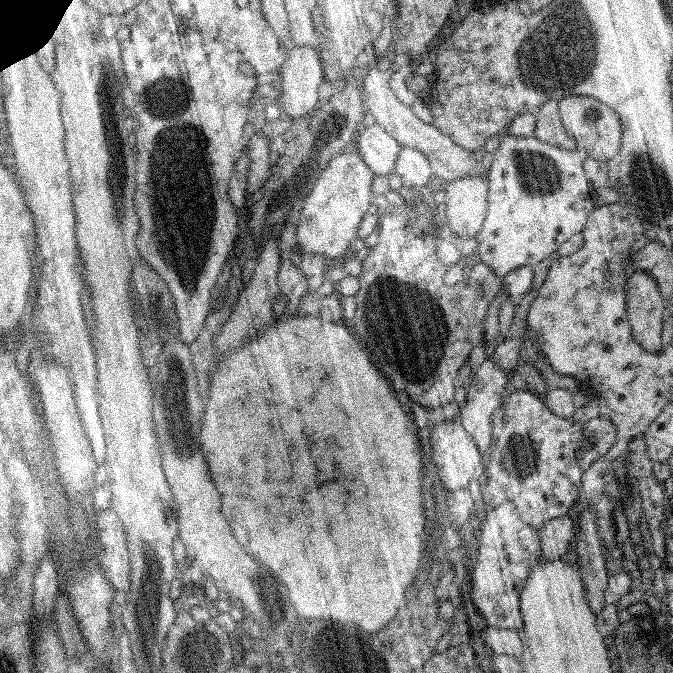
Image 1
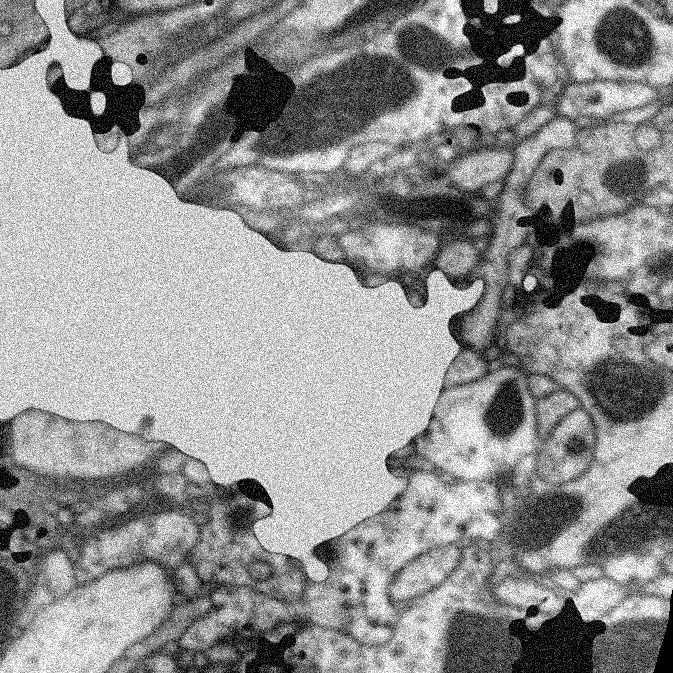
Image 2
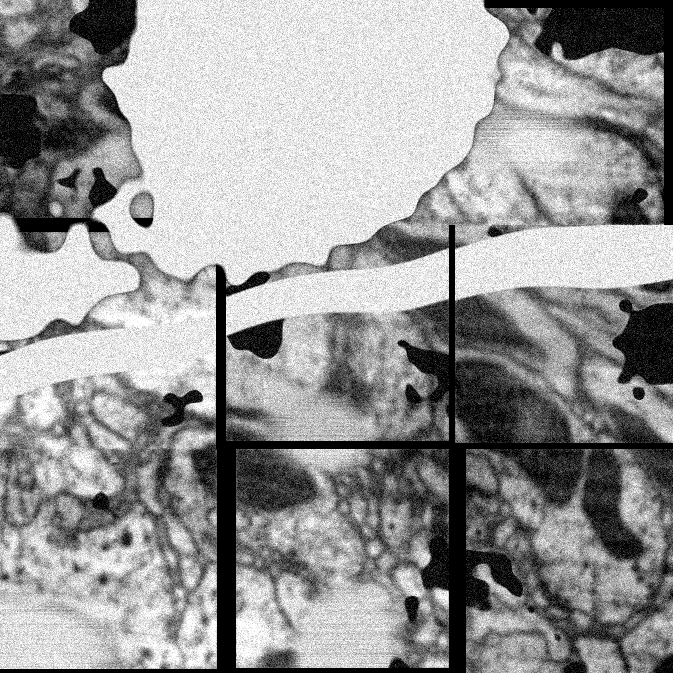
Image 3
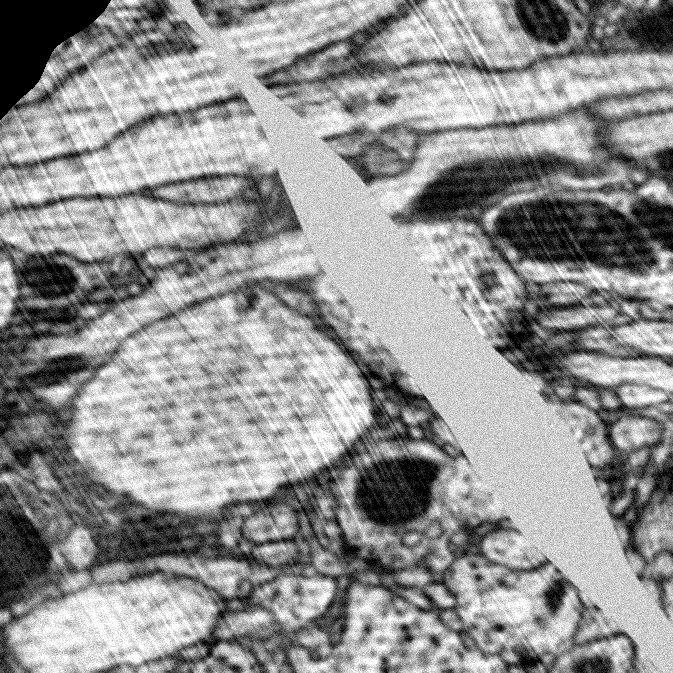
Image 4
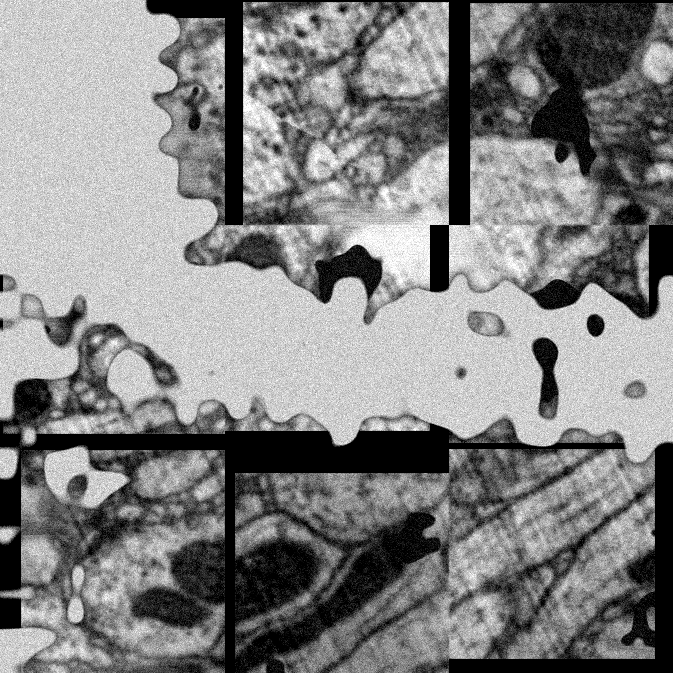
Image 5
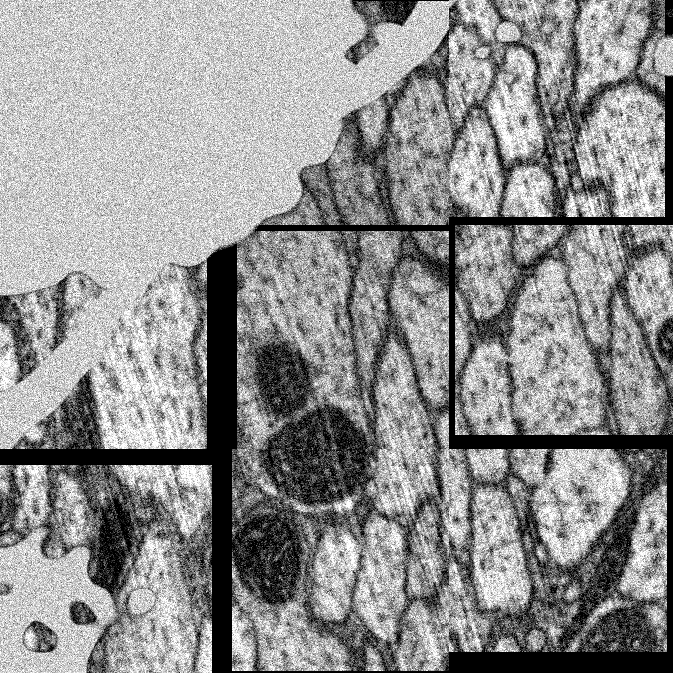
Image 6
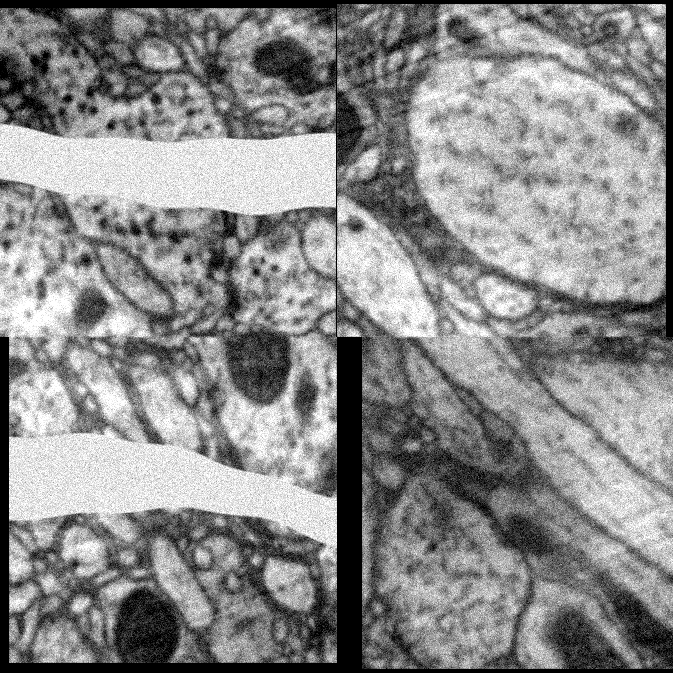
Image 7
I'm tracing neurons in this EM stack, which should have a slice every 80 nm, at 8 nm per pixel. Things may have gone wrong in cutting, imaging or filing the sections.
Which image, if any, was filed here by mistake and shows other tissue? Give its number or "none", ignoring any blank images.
6

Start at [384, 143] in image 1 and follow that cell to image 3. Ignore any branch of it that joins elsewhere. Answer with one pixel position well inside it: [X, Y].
[411, 582]

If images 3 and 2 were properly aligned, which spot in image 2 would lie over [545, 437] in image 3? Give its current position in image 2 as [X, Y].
[371, 78]

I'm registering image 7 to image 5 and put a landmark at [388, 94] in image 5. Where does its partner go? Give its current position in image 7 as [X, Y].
[415, 289]

